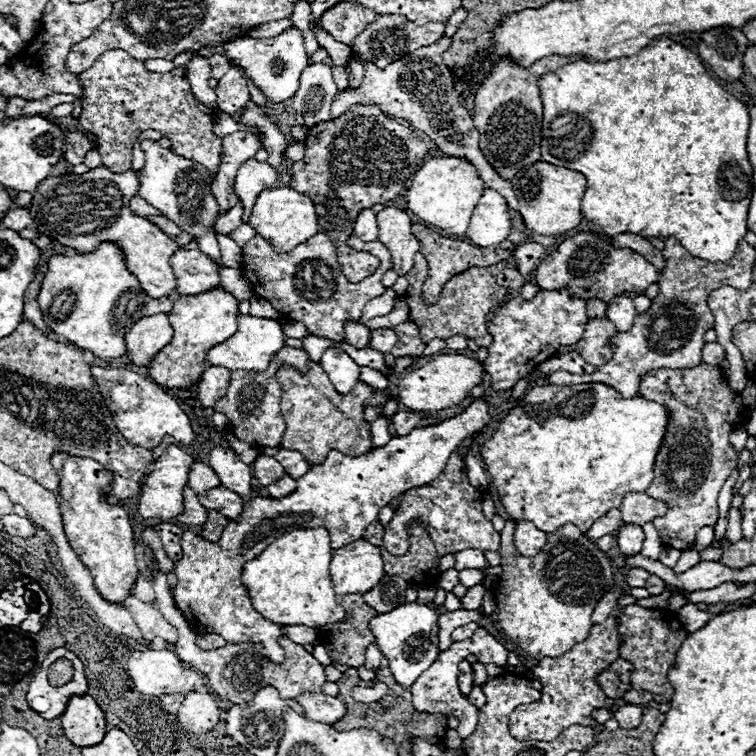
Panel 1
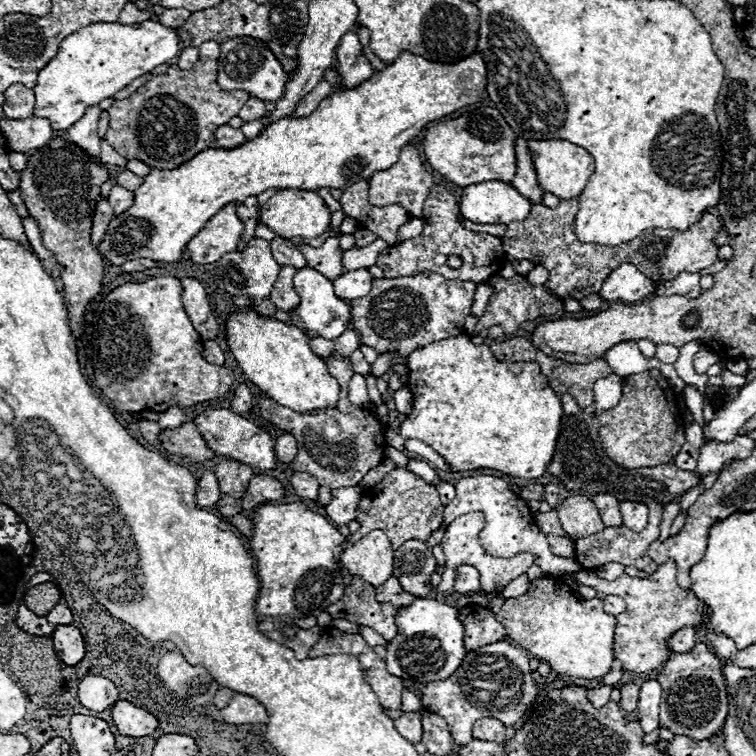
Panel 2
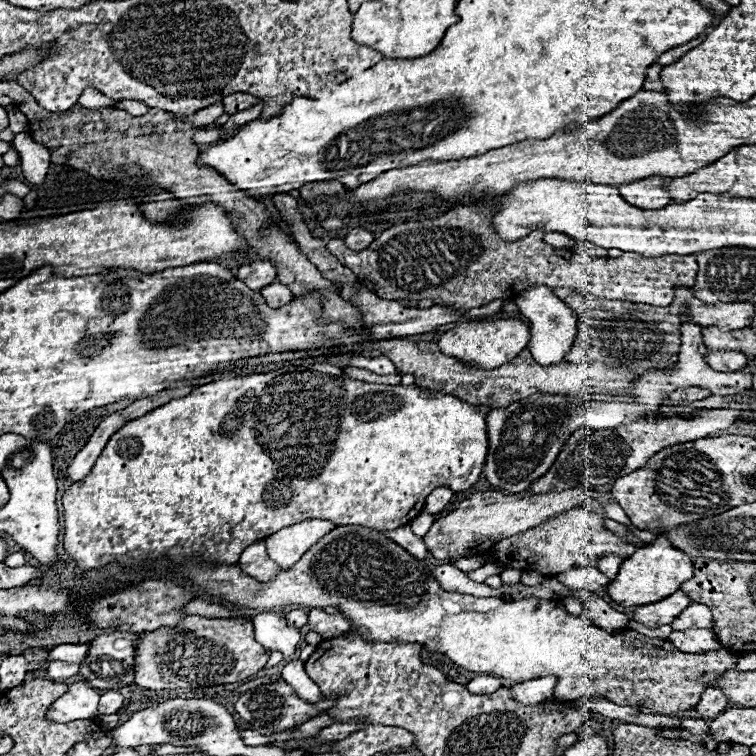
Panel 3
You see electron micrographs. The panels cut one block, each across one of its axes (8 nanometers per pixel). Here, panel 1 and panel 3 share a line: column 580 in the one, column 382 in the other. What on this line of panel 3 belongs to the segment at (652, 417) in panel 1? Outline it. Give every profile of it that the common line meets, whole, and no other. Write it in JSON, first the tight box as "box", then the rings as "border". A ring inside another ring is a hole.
{"box":[62,364,488,568],"border":[[[310,364],[310,366],[286,366],[286,368],[278,368],[278,370],[270,370],[266,374],[246,374],[246,376],[222,376],[220,380],[216,382],[208,382],[208,384],[202,384],[198,388],[194,388],[188,396],[182,396],[182,398],[176,398],[176,400],[170,400],[168,404],[164,404],[162,408],[154,408],[154,412],[148,412],[146,416],[140,416],[132,422],[128,422],[126,426],[122,426],[106,444],[104,452],[98,456],[96,464],[92,466],[90,474],[84,476],[78,484],[72,484],[64,498],[62,498],[62,508],[64,508],[64,554],[68,556],[66,558],[66,566],[74,560],[74,566],[76,568],[102,568],[106,564],[112,564],[112,562],[118,562],[118,564],[140,564],[140,562],[154,562],[158,558],[168,558],[168,560],[174,560],[174,562],[184,562],[184,558],[188,560],[198,560],[198,562],[204,562],[204,564],[236,564],[240,554],[254,542],[258,540],[264,540],[266,536],[290,526],[290,524],[298,524],[298,522],[304,522],[308,518],[326,518],[326,520],[332,520],[334,524],[340,524],[340,526],[364,526],[364,528],[372,528],[372,530],[394,530],[394,528],[400,528],[402,526],[402,518],[412,510],[412,520],[420,514],[422,506],[424,506],[424,498],[438,486],[446,486],[454,492],[462,492],[466,488],[470,488],[472,484],[478,482],[480,478],[480,472],[482,472],[482,466],[486,462],[486,454],[488,454],[488,436],[486,436],[486,426],[484,426],[484,406],[474,406],[474,404],[466,404],[462,402],[460,398],[456,396],[450,396],[450,394],[442,394],[442,392],[432,392],[432,390],[424,390],[424,388],[418,388],[416,384],[410,384],[410,386],[386,386],[386,384],[370,384],[370,382],[360,382],[360,380],[352,380],[348,378],[342,368],[334,366],[334,364]]]}

